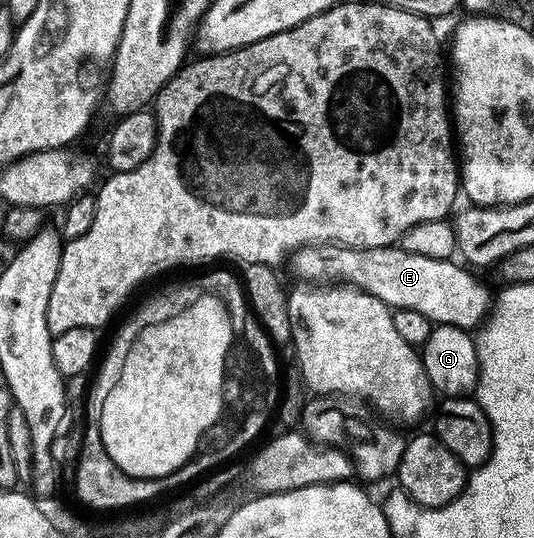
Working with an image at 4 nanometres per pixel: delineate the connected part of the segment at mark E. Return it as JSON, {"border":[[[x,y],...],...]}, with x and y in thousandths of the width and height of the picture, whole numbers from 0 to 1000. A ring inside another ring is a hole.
{"border":[[[571,455],[551,472],[554,500],[569,515],[610,519],[616,524],[654,526],[682,545],[700,548],[715,565],[734,574],[766,574],[790,578],[816,604],[848,604],[860,612],[890,613],[901,602],[899,595],[912,591],[914,537],[891,515],[875,507],[878,502],[867,491],[852,493],[852,483],[798,481],[798,474],[768,474],[758,463],[728,459],[723,463],[657,463],[646,455]]]}

